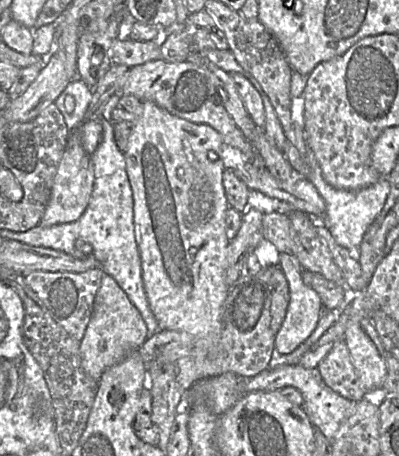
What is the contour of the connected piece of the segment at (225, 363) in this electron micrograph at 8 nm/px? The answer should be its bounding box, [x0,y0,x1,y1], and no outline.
[138,266,275,390]

